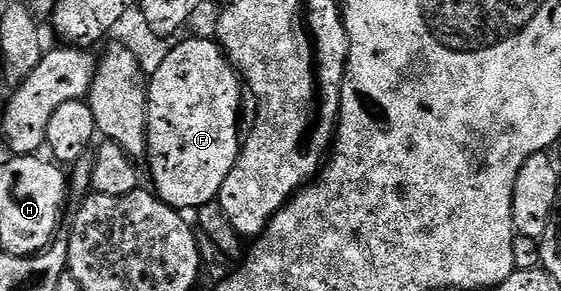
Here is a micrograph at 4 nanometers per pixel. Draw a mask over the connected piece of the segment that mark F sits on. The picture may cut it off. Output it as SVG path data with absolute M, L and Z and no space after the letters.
M187 38L159 62L147 87L147 153L157 197L174 210L206 208L218 199L225 176L233 172L241 149L241 78L218 41Z

